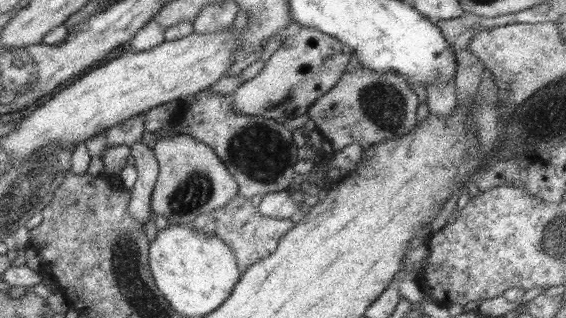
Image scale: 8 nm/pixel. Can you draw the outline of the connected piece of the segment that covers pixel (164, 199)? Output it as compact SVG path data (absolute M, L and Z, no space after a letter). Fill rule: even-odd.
M186 134L155 141L152 152L158 163L157 180L151 192L150 209L155 215L165 216L169 225L191 224L192 220L225 206L237 195L237 181L213 150Z

